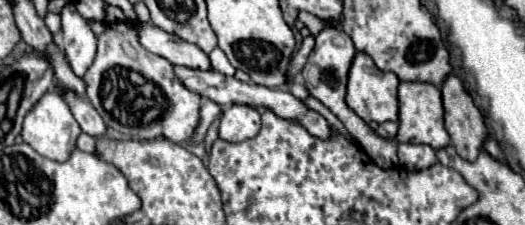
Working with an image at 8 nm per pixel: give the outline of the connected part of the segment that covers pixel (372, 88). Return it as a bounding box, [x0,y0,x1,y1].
[346,54,398,122]

